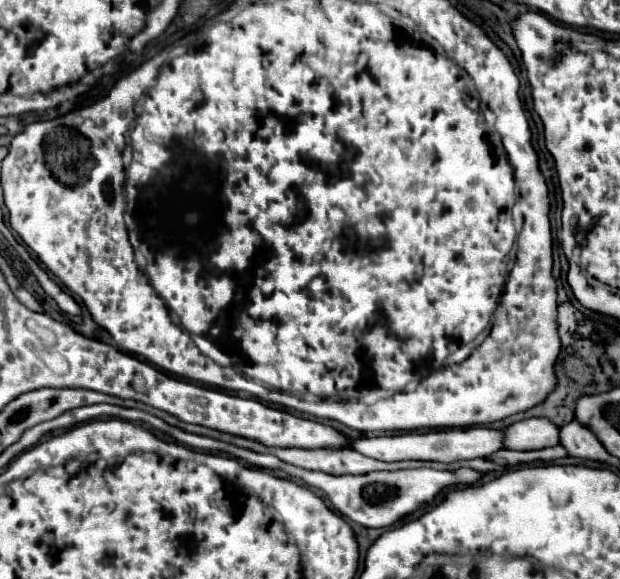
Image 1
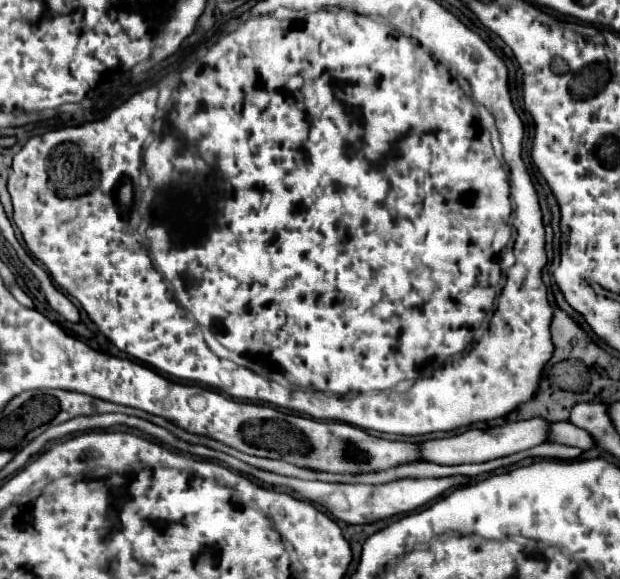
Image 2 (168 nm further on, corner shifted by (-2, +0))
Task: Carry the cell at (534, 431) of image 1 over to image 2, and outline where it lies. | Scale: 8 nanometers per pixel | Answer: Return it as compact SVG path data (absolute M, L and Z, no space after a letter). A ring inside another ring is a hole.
M562 421L562 423L552 423L552 427L548 429L548 443L560 443L560 445L572 445L572 447L580 447L582 451L592 449L594 441L592 437L574 427L570 421Z

